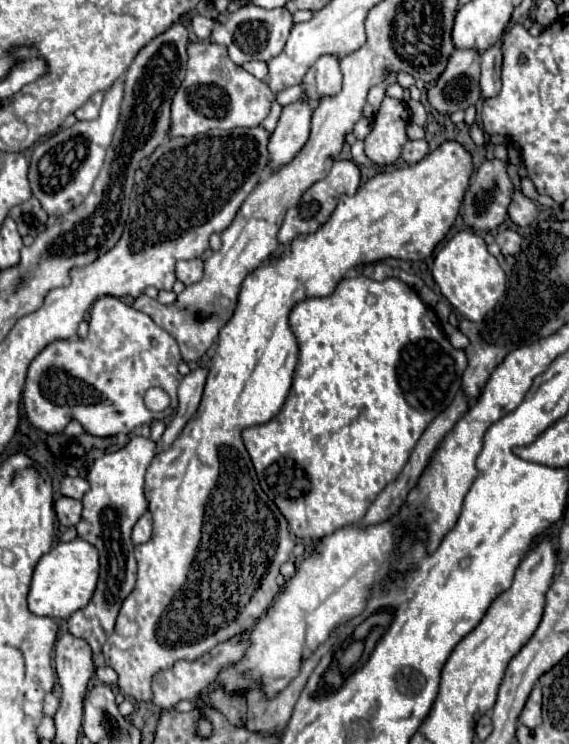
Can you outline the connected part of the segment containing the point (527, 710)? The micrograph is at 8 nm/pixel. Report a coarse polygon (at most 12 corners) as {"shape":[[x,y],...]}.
{"shape":[[542,688],[534,690],[520,714],[520,724],[542,724]]}

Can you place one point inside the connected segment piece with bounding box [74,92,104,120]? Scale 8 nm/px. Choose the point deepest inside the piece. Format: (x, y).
(89, 111)

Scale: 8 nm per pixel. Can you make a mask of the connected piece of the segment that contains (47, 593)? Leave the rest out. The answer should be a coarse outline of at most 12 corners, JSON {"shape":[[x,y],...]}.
{"shape":[[76,538],[40,558],[34,616],[68,618],[92,598],[98,552]]}

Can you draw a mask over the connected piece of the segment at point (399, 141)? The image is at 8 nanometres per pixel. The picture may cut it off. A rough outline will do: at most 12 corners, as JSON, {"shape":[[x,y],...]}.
{"shape":[[384,98],[364,140],[366,156],[388,166],[406,144],[410,112]]}

